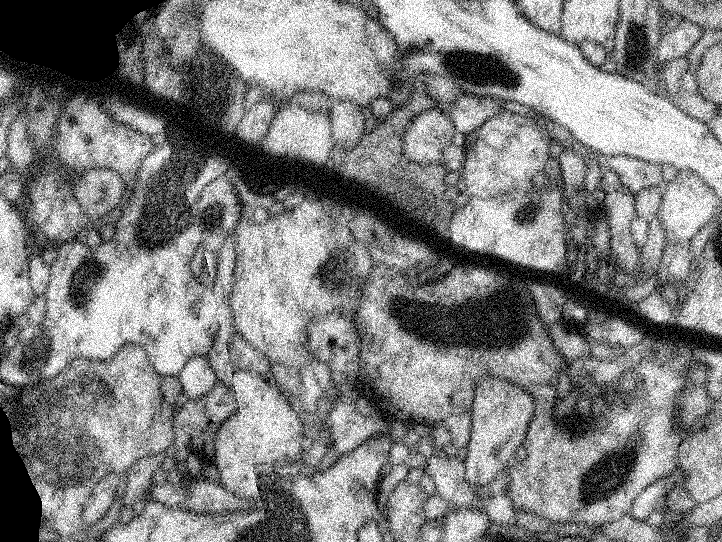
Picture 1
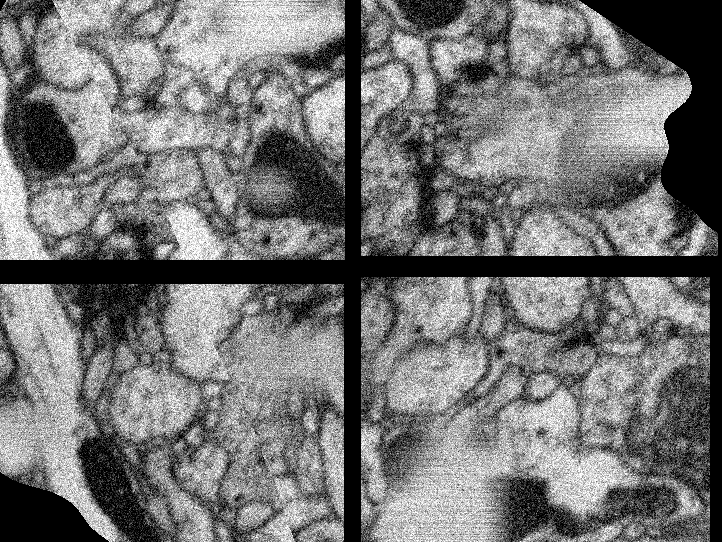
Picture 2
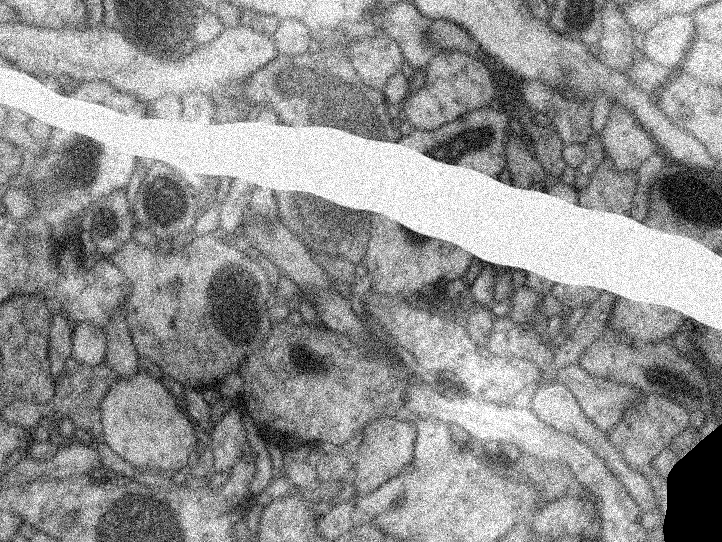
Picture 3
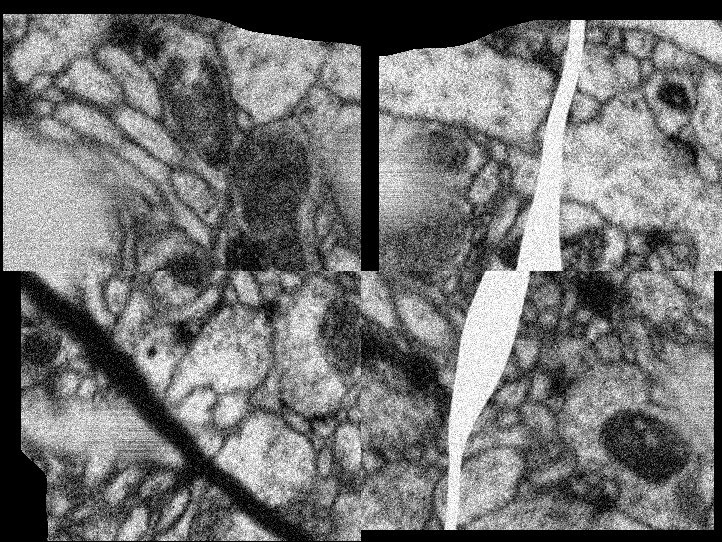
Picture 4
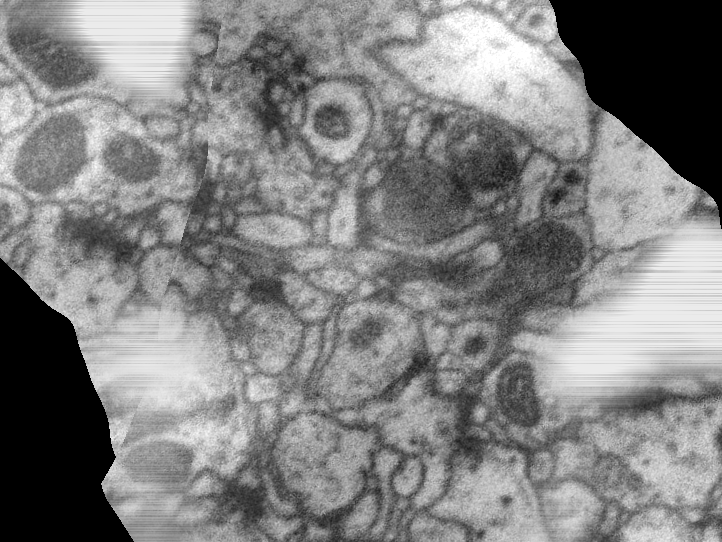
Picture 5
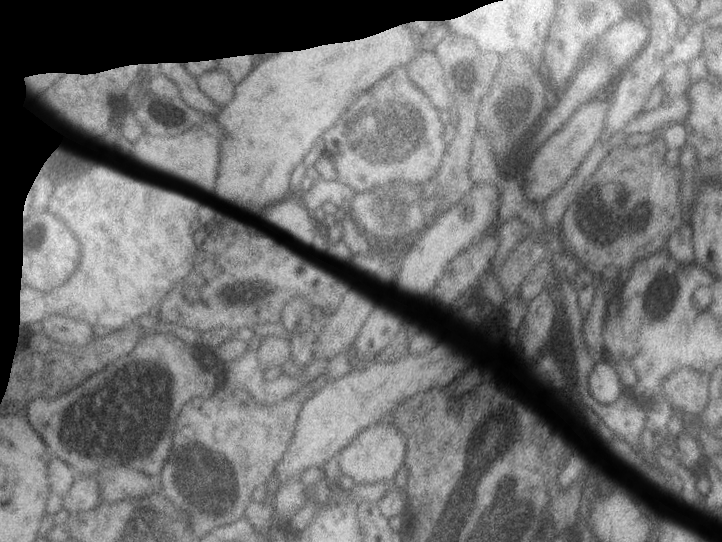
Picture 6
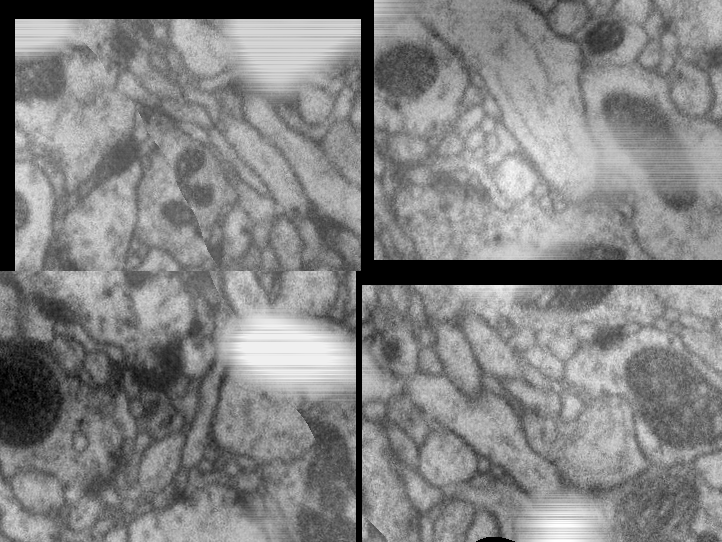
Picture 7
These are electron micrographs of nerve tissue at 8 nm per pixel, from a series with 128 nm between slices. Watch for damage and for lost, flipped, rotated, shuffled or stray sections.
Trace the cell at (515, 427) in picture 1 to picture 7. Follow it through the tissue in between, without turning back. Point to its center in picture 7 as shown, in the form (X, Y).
(443, 459)

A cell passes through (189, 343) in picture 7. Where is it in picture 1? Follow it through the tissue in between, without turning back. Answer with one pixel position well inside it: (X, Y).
(196, 379)

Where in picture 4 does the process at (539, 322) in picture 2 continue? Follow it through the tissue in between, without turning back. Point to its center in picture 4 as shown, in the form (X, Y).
(260, 461)

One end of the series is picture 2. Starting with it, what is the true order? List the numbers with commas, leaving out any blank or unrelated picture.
2, 1, 3, 4, 5, 6, 7

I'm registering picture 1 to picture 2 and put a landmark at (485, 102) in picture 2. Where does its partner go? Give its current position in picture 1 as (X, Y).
(396, 509)

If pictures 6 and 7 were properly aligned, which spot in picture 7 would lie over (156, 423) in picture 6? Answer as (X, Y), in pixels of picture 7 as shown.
(657, 414)

